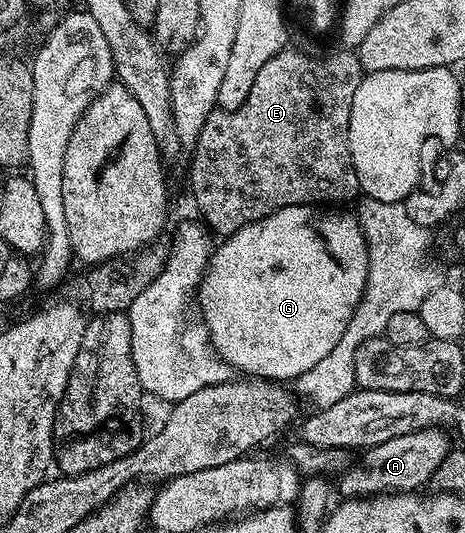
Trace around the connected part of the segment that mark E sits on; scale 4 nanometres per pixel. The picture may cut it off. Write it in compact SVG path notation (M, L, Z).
M283 50L276 53L268 62L264 62L260 74L256 74L256 82L252 82L252 90L248 98L244 98L244 106L240 106L231 112L226 108L218 108L212 114L208 114L208 120L200 130L190 156L190 188L194 191L194 204L198 207L197 215L201 217L211 233L225 238L231 236L236 230L264 218L281 208L288 206L300 206L309 204L311 206L338 206L341 200L353 201L359 195L358 179L350 153L348 142L348 126L352 114L352 98L356 98L356 86L360 86L364 75L357 55L350 50L342 52L330 52L327 56L309 56L306 52L290 52Z

